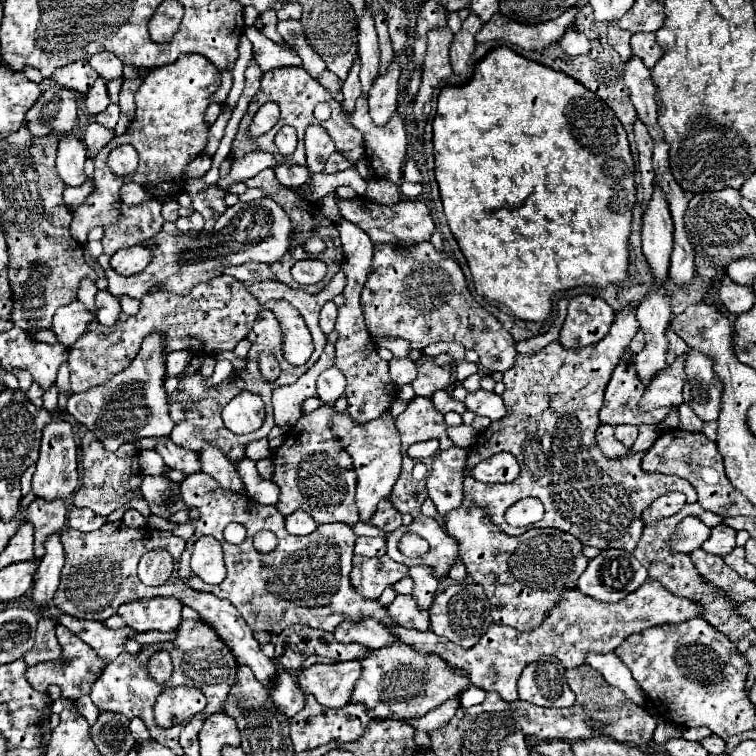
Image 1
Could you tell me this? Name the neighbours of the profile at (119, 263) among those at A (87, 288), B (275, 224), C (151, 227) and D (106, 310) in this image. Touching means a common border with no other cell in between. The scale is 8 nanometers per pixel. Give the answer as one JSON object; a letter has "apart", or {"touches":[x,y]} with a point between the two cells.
{"A":"apart","B":{"touches":[139,271]},"C":{"touches":[127,247]},"D":"apart"}

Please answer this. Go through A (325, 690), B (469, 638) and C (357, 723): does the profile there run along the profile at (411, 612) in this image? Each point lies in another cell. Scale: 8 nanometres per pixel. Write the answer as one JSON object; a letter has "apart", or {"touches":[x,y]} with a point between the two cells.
{"A":"apart","B":{"touches":[429,619]},"C":"apart"}

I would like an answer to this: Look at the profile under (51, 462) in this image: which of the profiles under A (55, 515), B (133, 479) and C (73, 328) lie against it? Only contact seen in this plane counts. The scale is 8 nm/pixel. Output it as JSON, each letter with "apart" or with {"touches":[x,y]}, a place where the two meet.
{"A":{"touches":[49,500]},"B":{"touches":[79,478]},"C":"apart"}

